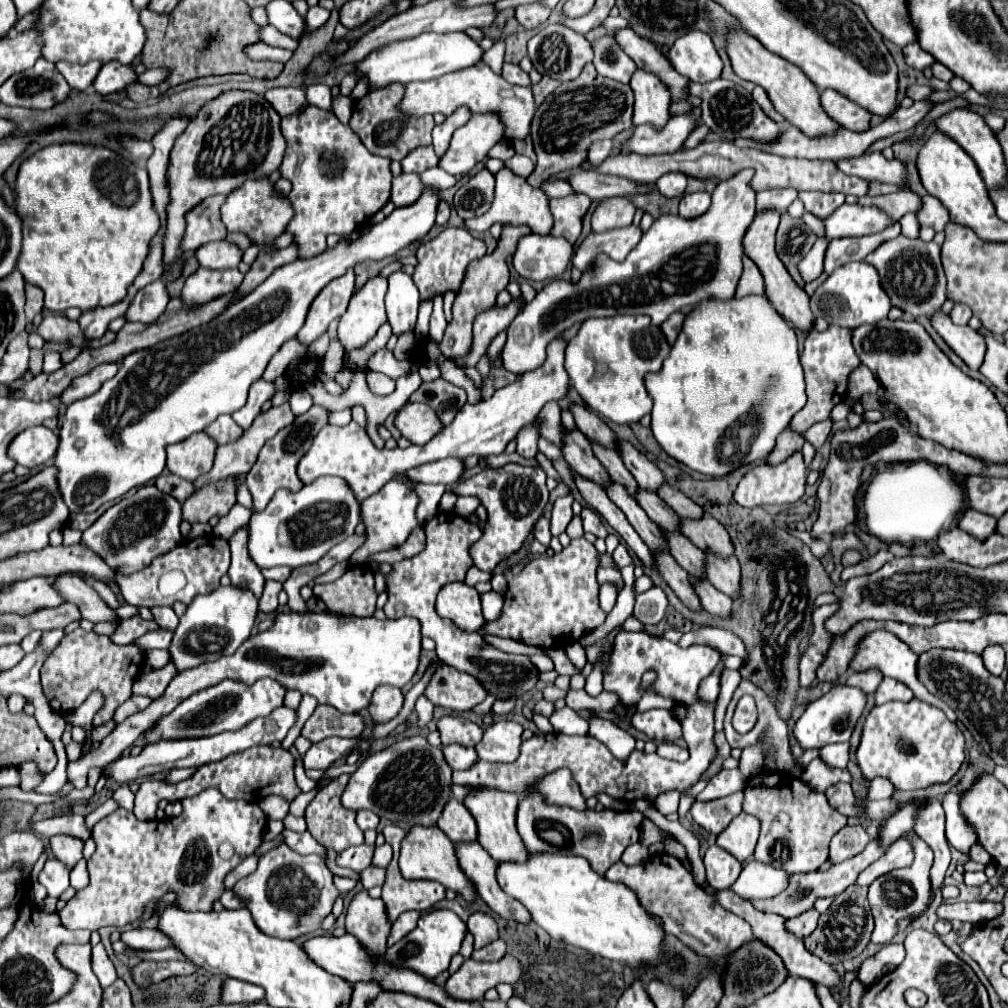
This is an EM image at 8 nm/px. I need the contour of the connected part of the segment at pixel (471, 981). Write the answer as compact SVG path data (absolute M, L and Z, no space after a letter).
M504 954L504 958L496 962L466 960L462 968L448 978L446 992L458 1000L480 1000L486 990L498 984L518 984L520 974L524 974L524 966L512 954Z

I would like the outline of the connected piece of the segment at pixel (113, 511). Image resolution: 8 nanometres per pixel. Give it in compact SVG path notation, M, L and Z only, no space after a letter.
M142 486L134 496L124 496L118 504L108 508L82 536L82 544L102 556L108 566L116 572L136 572L150 564L156 556L170 552L180 544L180 520L182 520L182 504L156 486Z

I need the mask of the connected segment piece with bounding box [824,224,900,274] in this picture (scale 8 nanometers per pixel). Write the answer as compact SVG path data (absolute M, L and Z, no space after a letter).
M894 224L878 234L862 236L862 238L848 238L848 240L832 240L826 250L824 272L832 274L838 266L844 266L854 260L864 260L870 252L874 252L880 244L900 236L900 224Z

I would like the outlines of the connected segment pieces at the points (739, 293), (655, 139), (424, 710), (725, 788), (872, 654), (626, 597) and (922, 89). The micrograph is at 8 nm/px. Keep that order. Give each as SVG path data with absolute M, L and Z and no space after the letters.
M744 256L742 262L744 262L744 272L742 272L742 278L736 288L736 298L744 298L750 294L762 296L764 294L764 280L762 280L758 266L748 256Z
M694 108L692 114L674 116L664 130L656 132L652 126L636 126L632 136L624 142L622 152L634 152L640 156L672 154L682 150L684 140L696 128L700 120L700 108Z
M418 698L416 700L416 712L418 712L418 726L420 728L424 728L430 720L432 720L432 710L434 710L434 706L430 704L430 700L428 698Z
M738 768L720 770L716 776L712 776L708 786L696 798L700 802L710 802L710 800L716 800L716 798L730 796L730 794L744 790L744 788L746 788L746 778L742 776L742 772Z
M876 630L876 632L868 634L868 636L860 642L858 654L854 656L850 668L856 670L856 672L866 672L866 668L878 668L878 670L882 672L882 676L892 676L892 678L904 682L906 686L910 686L910 690L912 690L920 700L926 700L926 702L930 702L932 706L938 706L938 708L942 708L942 710L946 712L946 710L948 710L948 704L944 704L940 698L932 696L932 694L928 692L928 688L924 688L924 684L920 684L918 672L916 672L916 664L918 664L918 654L914 654L914 652L908 648L908 644L904 644L904 642L902 642L900 638L896 638L892 632Z
M630 564L630 566L622 568L620 572L622 572L622 578L624 578L624 588L622 588L620 594L618 594L616 606L612 608L612 612L608 614L606 622L604 622L600 628L596 628L594 632L590 632L588 636L584 636L584 638L580 640L582 646L590 646L590 644L598 642L598 640L604 638L606 634L610 634L610 630L614 630L616 626L620 626L628 616L632 616L634 602L636 602L636 592L634 592L634 582L636 582L636 578L634 578L634 566Z
M910 86L910 88L906 90L906 96L912 98L914 102L924 100L928 94L932 94L932 88L930 88L930 86Z

